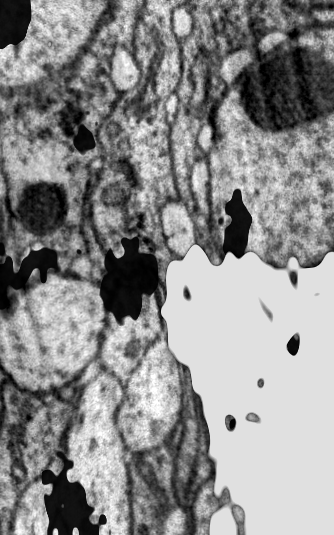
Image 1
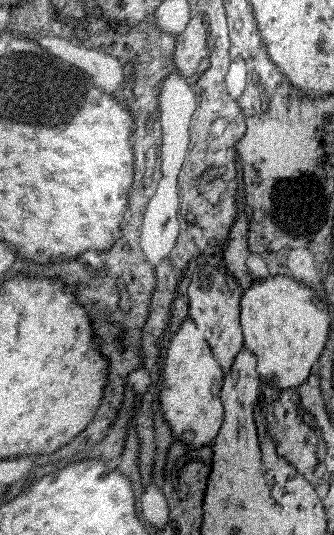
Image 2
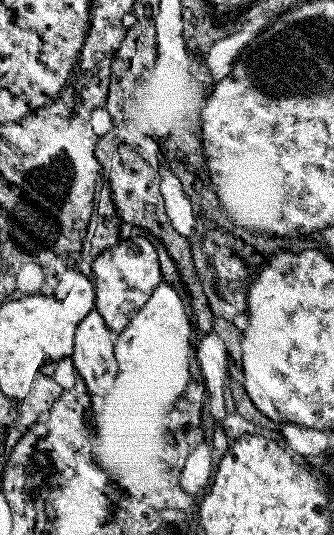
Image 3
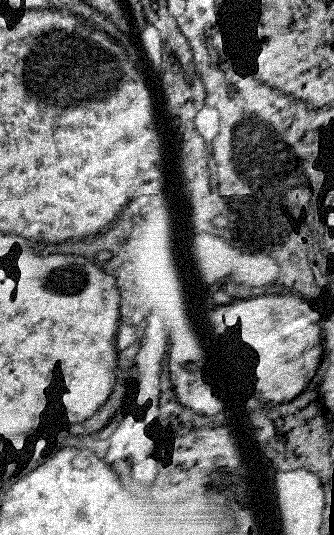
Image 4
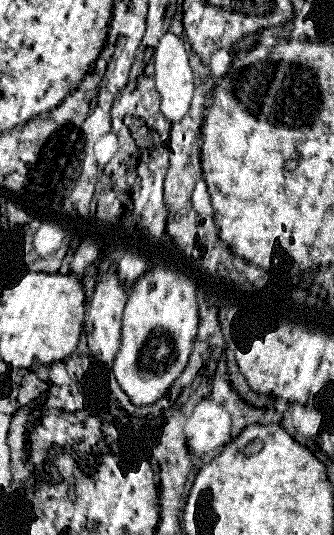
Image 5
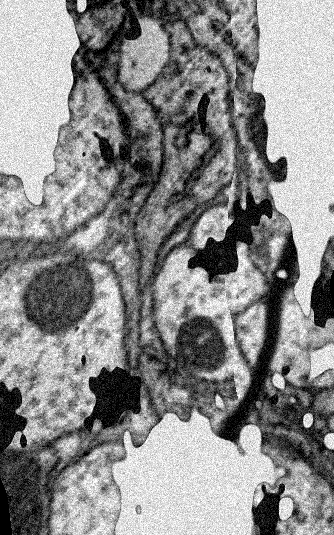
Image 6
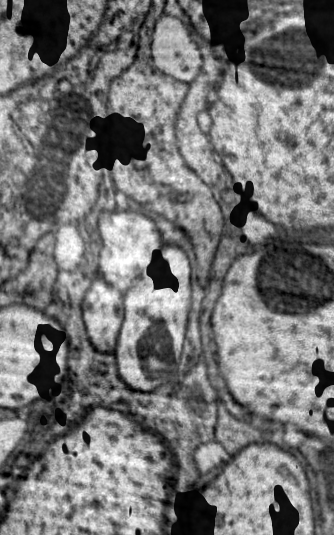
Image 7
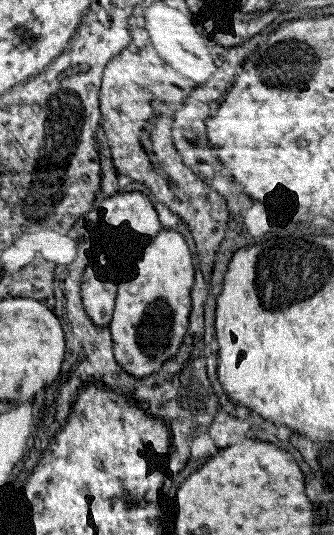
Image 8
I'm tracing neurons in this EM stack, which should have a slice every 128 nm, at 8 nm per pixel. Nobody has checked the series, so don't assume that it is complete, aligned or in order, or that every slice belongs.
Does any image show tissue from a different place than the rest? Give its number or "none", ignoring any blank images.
none

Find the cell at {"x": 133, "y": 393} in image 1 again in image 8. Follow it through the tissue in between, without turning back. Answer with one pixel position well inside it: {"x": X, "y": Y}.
{"x": 155, "y": 291}

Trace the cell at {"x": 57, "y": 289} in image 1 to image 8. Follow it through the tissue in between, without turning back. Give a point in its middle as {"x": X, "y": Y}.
{"x": 18, "y": 342}

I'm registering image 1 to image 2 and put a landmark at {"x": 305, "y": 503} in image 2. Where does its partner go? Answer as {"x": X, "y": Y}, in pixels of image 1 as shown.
{"x": 31, "y": 502}

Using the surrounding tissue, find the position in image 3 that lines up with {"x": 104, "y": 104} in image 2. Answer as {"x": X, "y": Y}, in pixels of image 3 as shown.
{"x": 227, "y": 87}

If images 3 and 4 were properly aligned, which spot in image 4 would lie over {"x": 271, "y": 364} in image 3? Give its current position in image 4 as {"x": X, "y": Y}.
{"x": 75, "y": 372}

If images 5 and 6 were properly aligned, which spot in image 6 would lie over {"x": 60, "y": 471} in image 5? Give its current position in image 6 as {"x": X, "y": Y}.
{"x": 305, "y": 494}

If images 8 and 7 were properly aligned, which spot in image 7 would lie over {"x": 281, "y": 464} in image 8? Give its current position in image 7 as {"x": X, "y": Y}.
{"x": 285, "y": 462}

